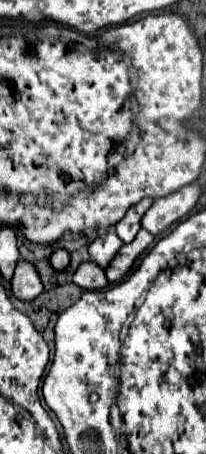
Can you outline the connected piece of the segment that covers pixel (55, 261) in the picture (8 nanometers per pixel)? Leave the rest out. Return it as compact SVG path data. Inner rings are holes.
M56 250L54 254L52 254L52 258L50 258L50 264L52 264L52 268L54 270L64 270L68 264L70 264L70 254L66 252L66 250Z

